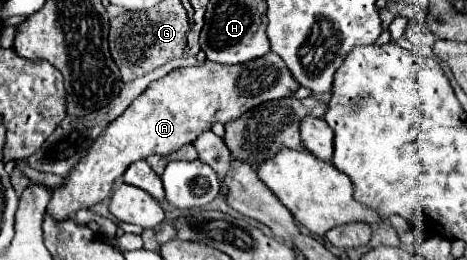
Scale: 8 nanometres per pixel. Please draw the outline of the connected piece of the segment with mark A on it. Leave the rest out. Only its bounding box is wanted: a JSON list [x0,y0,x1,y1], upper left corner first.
[49,53,297,219]

